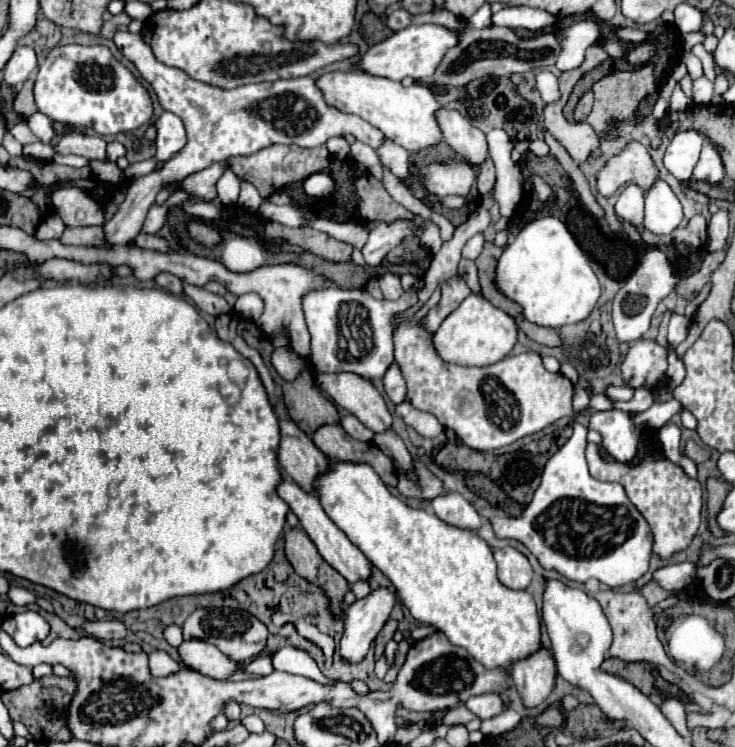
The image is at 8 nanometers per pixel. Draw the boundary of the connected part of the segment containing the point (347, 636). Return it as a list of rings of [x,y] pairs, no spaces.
[[[380,586],[346,608],[340,654],[348,662],[360,662],[368,654],[370,644],[388,620],[396,600],[396,592]]]

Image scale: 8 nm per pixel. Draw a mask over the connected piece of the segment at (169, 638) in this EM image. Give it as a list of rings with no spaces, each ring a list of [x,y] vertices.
[[[168,624],[168,626],[164,628],[164,638],[166,638],[166,642],[168,642],[170,646],[178,648],[178,646],[182,644],[182,628],[180,628],[178,624]]]

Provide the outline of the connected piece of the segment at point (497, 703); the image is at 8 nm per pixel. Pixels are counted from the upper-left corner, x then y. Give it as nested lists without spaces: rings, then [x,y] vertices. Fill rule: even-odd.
[[[490,692],[490,694],[480,694],[480,696],[472,696],[466,700],[466,708],[472,710],[478,718],[494,718],[498,714],[504,712],[504,700],[500,698],[500,694]]]

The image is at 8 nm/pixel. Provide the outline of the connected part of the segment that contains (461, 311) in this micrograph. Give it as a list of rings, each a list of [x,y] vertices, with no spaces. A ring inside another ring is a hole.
[[[470,294],[434,332],[434,346],[442,360],[462,366],[488,366],[510,354],[516,346],[518,324],[510,314],[492,306],[484,296]]]

